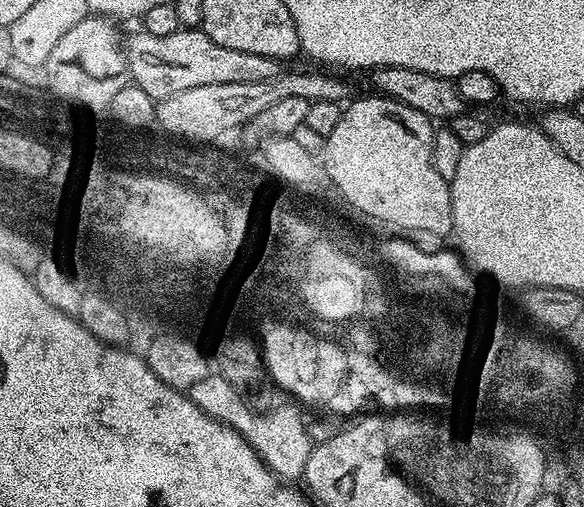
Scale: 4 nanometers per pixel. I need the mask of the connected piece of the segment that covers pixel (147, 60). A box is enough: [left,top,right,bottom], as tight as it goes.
[123,28,278,102]

